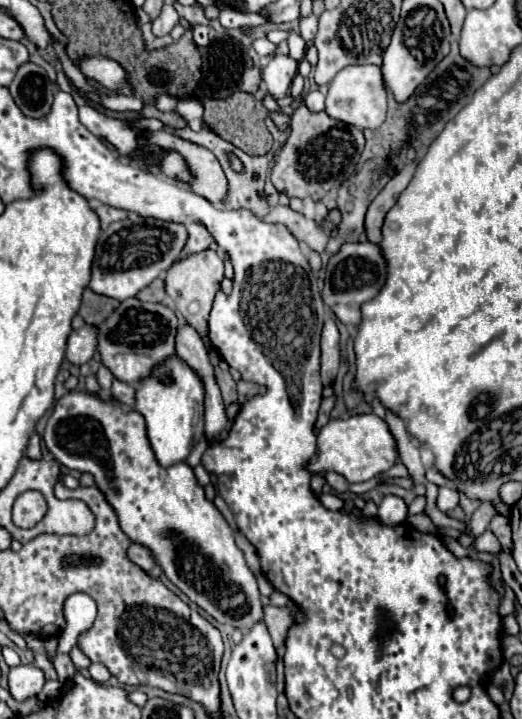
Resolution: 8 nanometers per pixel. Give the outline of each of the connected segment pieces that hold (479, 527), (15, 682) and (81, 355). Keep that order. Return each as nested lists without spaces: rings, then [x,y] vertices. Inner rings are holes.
[[[483,502],[483,504],[475,510],[475,514],[471,516],[471,534],[473,534],[473,536],[479,536],[479,534],[489,526],[491,518],[493,518],[497,512],[499,512],[499,510],[497,510],[497,506],[495,506],[493,502]]]
[[[15,666],[9,672],[9,690],[15,700],[37,696],[45,684],[45,674],[37,666]]]
[[[85,324],[79,330],[73,330],[67,340],[67,360],[71,364],[85,364],[93,358],[97,352],[97,336],[95,336],[95,326]]]

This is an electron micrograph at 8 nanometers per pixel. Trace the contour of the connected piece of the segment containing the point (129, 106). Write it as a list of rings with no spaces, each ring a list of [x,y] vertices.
[[[123,94],[105,96],[101,104],[103,104],[105,108],[109,108],[109,110],[117,110],[117,112],[125,112],[125,110],[135,110],[135,112],[141,112],[141,110],[145,108],[143,100],[139,100],[137,96],[135,96],[135,98],[129,98],[129,96],[123,96]]]

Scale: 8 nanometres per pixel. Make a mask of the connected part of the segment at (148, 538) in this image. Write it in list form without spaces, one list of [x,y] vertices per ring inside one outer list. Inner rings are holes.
[[[73,390],[55,404],[43,438],[55,460],[59,460],[69,470],[89,472],[95,478],[95,486],[103,492],[115,510],[121,530],[129,536],[131,542],[141,544],[151,552],[155,564],[183,594],[187,594],[191,602],[211,614],[217,622],[237,628],[251,628],[257,620],[263,618],[263,604],[259,600],[255,576],[247,568],[241,550],[235,546],[233,530],[215,504],[207,500],[203,486],[197,482],[193,468],[187,462],[163,468],[155,460],[155,452],[151,452],[151,444],[147,440],[145,420],[139,416],[139,412],[123,412],[123,408],[111,398]]]

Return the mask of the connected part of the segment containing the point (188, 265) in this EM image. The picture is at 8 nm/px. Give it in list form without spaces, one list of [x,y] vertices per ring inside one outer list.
[[[205,250],[201,254],[193,254],[181,262],[175,262],[167,270],[167,278],[165,278],[165,288],[167,288],[169,298],[175,304],[175,310],[181,314],[183,320],[187,320],[187,324],[191,324],[199,332],[207,348],[211,348],[207,316],[211,312],[215,294],[221,290],[221,280],[223,280],[223,258],[213,250]]]

